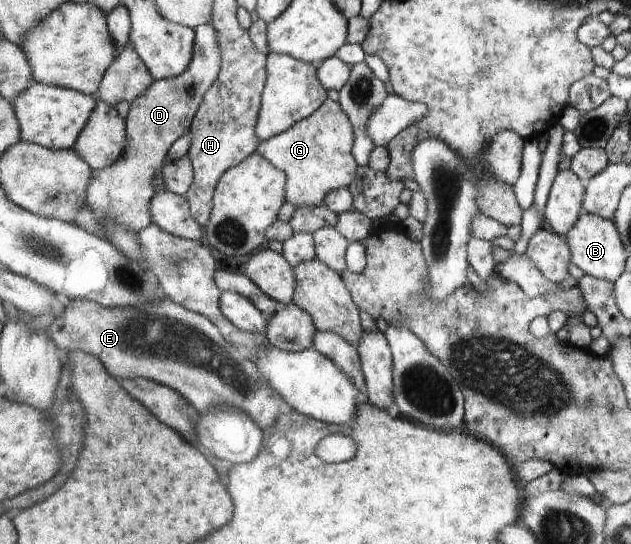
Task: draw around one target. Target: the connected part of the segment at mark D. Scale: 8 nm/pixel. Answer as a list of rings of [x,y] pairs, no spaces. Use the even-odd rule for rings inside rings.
[[[210,23],[197,26],[196,44],[193,48],[193,58],[188,70],[173,79],[156,78],[148,87],[146,94],[138,97],[131,104],[130,113],[125,120],[128,126],[128,145],[125,146],[125,154],[121,156],[121,159],[118,159],[106,168],[92,170],[92,176],[86,191],[86,196],[88,196],[86,206],[88,206],[88,212],[90,212],[88,216],[92,216],[94,222],[101,222],[104,217],[114,217],[119,223],[128,225],[138,233],[151,223],[149,204],[155,195],[154,184],[157,179],[157,173],[161,170],[163,164],[166,164],[165,156],[170,146],[178,138],[190,131],[191,122],[200,103],[203,101],[203,96],[219,75],[220,57],[220,49],[214,27]]]

